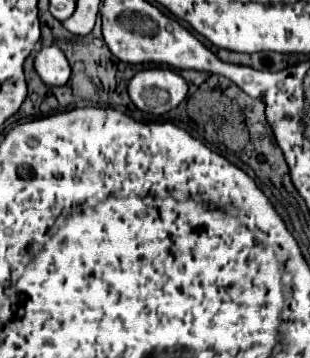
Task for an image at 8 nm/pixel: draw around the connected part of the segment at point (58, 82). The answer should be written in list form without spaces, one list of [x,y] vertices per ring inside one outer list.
[[[57,46],[41,48],[35,56],[35,72],[47,86],[63,86],[71,76],[69,62]]]

